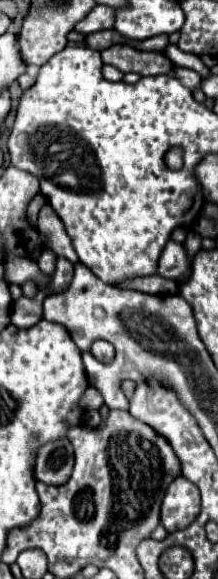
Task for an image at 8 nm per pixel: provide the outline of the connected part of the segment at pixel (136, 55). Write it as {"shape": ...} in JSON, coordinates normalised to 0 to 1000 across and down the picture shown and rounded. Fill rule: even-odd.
{"shape":[[[528,76],[463,90],[477,111],[528,112],[555,126],[638,126],[647,133],[757,130],[794,123],[794,109],[729,88],[628,88]]]}

